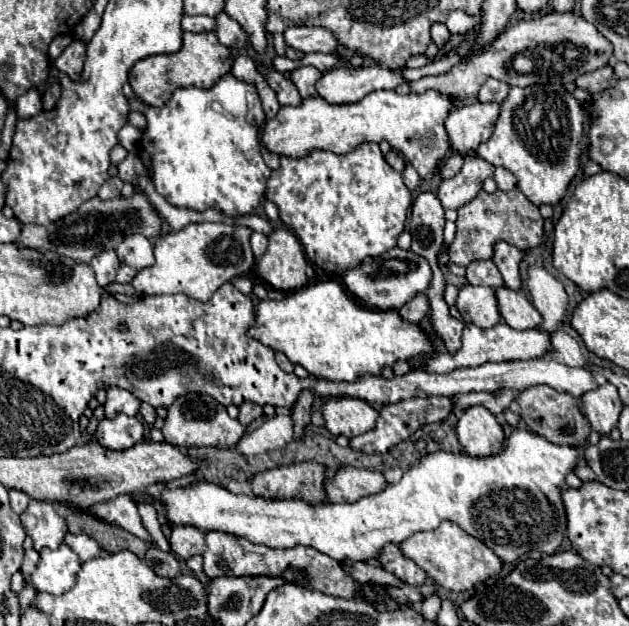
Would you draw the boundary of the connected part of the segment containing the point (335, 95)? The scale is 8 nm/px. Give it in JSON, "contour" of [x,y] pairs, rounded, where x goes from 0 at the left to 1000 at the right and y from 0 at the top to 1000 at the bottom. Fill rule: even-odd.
{"contour":[[[604,102],[585,109],[541,105],[512,118],[502,131],[502,147],[525,166],[556,166],[598,144],[626,144],[636,131],[642,131],[636,118],[626,118],[620,109]]]}

